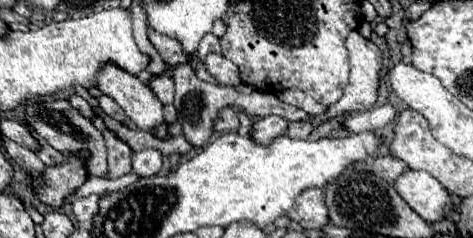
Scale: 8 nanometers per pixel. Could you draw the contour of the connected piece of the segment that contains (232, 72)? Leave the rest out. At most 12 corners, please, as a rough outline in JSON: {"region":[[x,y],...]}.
{"region":[[209,54],[205,68],[223,86],[241,84],[239,68],[223,54]]}

